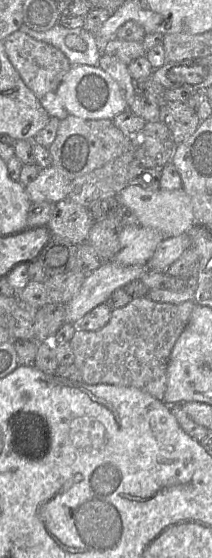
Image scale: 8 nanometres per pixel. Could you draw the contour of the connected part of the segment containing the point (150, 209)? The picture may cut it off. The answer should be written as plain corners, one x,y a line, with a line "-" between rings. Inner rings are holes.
130,182
118,195
120,203
129,207
137,216
141,226
157,231
163,239
188,234
196,224
190,196
183,188
177,190
146,190

